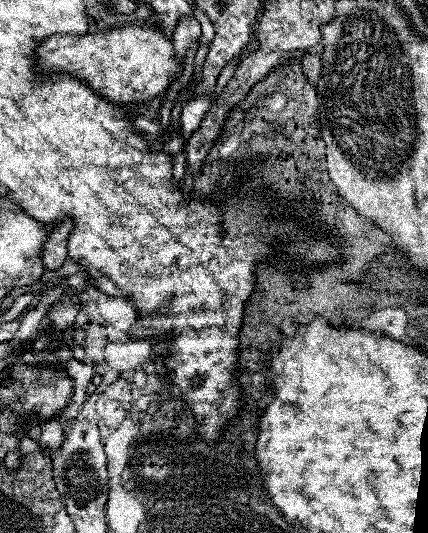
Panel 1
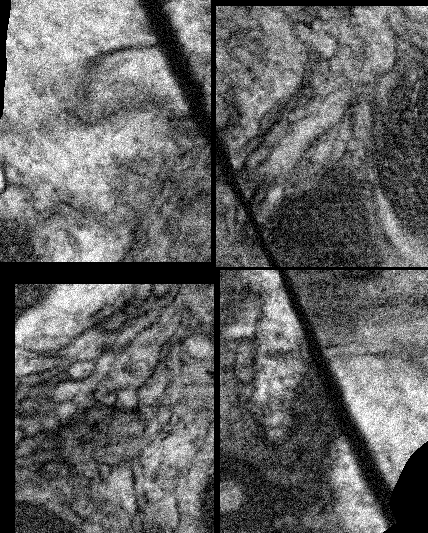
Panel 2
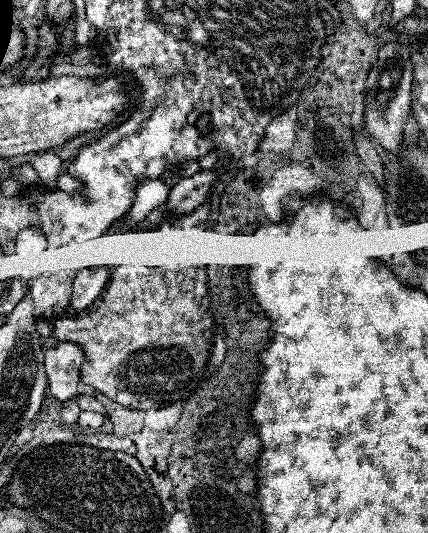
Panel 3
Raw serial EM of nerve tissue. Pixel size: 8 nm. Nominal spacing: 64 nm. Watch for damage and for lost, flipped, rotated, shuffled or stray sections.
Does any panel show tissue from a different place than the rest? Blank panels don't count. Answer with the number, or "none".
none

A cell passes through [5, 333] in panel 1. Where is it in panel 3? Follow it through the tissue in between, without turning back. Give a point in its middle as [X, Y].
[63, 366]

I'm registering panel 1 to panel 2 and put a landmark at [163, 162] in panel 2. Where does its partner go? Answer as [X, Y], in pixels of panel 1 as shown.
[95, 147]

